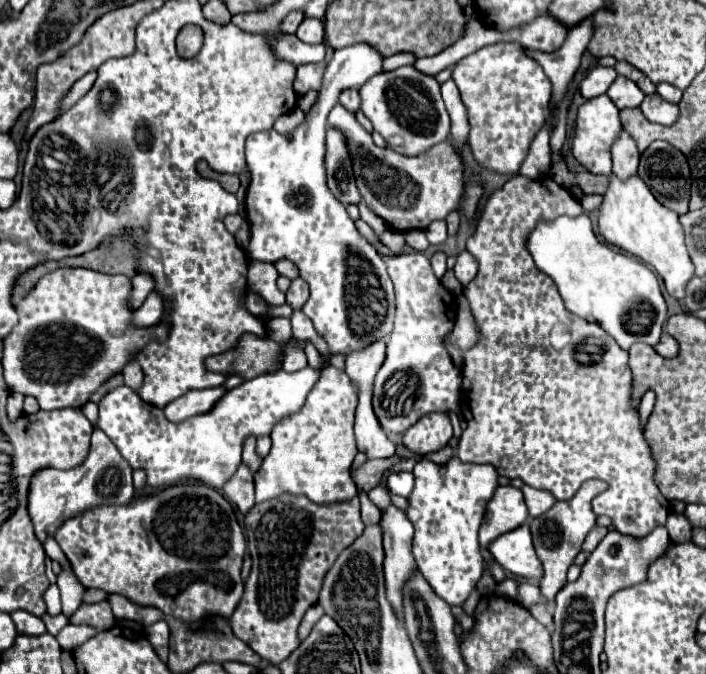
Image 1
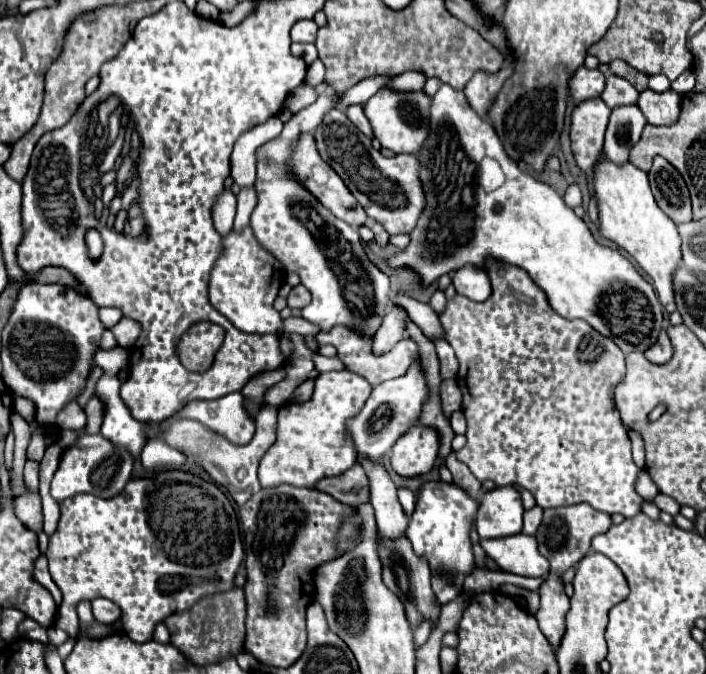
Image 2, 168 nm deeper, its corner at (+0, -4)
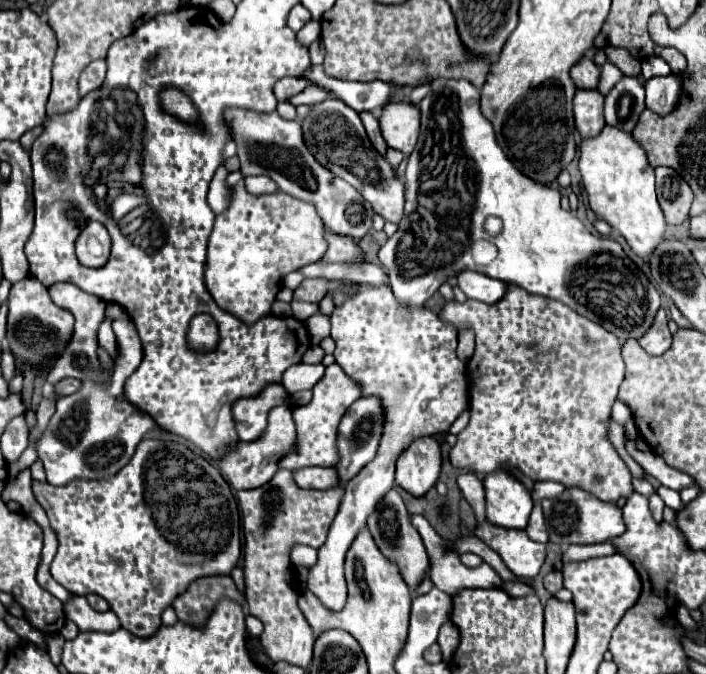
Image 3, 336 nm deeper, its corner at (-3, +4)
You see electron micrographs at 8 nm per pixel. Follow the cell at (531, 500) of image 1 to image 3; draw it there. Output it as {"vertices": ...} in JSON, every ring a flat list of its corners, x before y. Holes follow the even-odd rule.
{"vertices":[[539,502,533,506,533,512,531,512,531,518,529,518,529,526,527,526,527,534,535,542,543,542,543,544,547,542,547,530,545,530,543,510,541,510]]}

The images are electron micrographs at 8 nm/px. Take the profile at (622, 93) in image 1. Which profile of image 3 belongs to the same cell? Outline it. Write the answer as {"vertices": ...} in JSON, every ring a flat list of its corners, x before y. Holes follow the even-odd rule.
{"vertices":[[605,62,605,64,601,66,601,80,599,80,597,90,599,90,601,94,607,94,621,78,623,78,623,72,621,72,615,64]]}

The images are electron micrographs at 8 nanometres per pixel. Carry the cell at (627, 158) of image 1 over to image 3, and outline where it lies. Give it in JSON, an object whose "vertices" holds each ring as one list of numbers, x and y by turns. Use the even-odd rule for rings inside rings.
{"vertices":[[639,78,623,80,605,96,605,120,621,132,633,132,641,112,645,110,645,90]]}

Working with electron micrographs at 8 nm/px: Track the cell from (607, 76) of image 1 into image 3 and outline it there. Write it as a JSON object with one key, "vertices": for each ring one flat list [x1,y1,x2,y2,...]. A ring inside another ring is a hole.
{"vertices":[[585,56,583,60,579,60,579,64,575,64,571,68,571,78,577,88,597,88,601,70,597,68,597,64,593,62,591,56]]}

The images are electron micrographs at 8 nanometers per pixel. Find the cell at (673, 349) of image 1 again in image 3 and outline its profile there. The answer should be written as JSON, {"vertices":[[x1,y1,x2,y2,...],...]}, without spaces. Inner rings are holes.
{"vertices":[[661,308,655,316,653,328,649,328,649,332,639,340,639,344,645,348,647,354,657,356,657,354,663,354,671,346,671,340,673,340,673,334,667,328,667,316,665,316,665,310]]}

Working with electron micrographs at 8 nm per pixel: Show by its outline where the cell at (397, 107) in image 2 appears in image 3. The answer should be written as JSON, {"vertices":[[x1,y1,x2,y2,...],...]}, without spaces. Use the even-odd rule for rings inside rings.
{"vertices":[[409,100,389,102,381,106,379,124,383,138,391,148,401,150,403,154,411,154,411,150,415,148,419,136,419,122,421,110]]}

